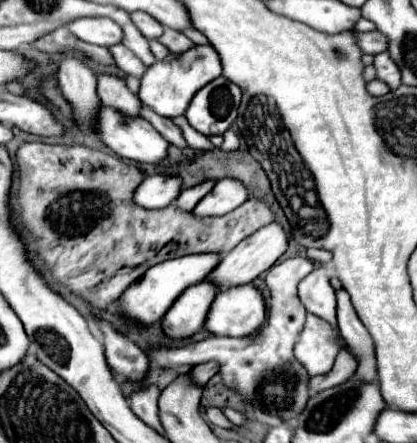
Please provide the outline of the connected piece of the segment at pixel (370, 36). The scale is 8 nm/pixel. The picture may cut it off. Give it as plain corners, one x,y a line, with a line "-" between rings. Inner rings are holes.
368,31
368,33
354,33
354,39
362,53
382,53
386,51
386,39
378,31

